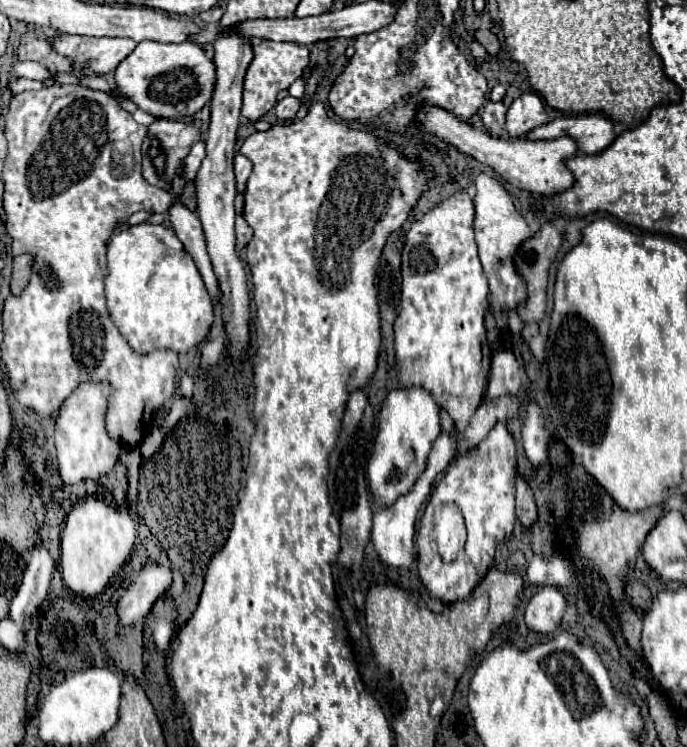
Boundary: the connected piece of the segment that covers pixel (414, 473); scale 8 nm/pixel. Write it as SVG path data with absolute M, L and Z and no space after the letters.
M395 388L379 410L379 428L367 462L367 482L377 508L393 506L401 496L409 494L417 478L427 466L431 442L441 434L439 406L423 388Z

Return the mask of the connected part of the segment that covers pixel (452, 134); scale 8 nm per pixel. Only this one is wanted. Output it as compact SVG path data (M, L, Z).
M425 106L419 112L421 126L427 134L437 136L449 146L455 146L457 150L477 158L481 164L493 168L503 180L511 182L517 188L529 190L531 194L557 194L573 186L573 174L565 166L565 158L571 158L577 154L577 144L569 138L557 138L557 140L501 140L491 138L489 134L469 126L467 122L461 122L447 110L441 110L437 106Z

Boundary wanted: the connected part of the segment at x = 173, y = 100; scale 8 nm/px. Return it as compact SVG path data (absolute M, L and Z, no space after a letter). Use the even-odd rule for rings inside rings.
M145 40L117 66L115 82L117 90L143 112L155 118L177 120L193 116L211 100L215 88L215 64L205 58L205 52L193 42L163 44Z

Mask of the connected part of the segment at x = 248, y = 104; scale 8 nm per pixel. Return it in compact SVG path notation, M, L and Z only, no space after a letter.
M261 40L253 46L253 60L245 74L243 84L243 106L241 116L249 118L251 122L259 120L277 104L277 92L289 88L309 66L309 50L295 42L271 42Z

